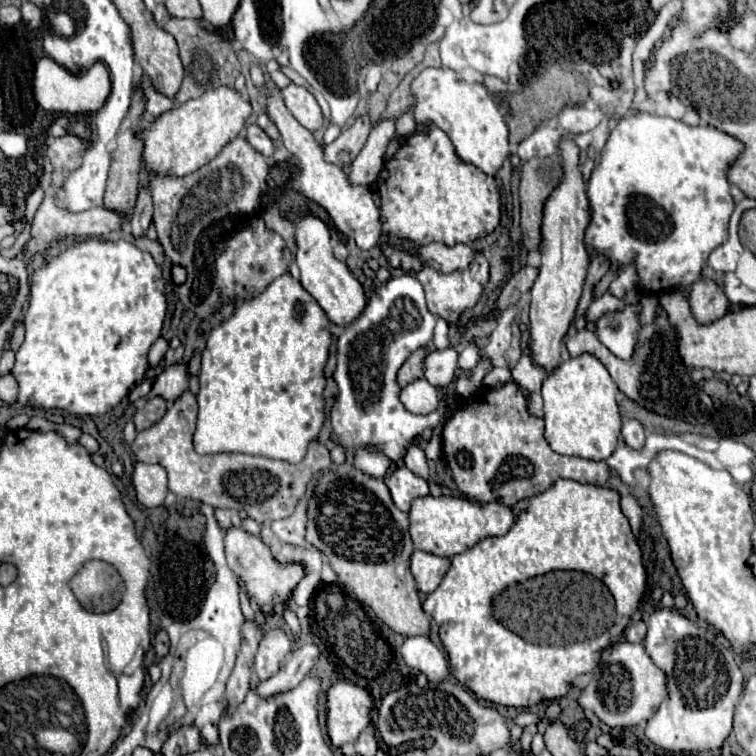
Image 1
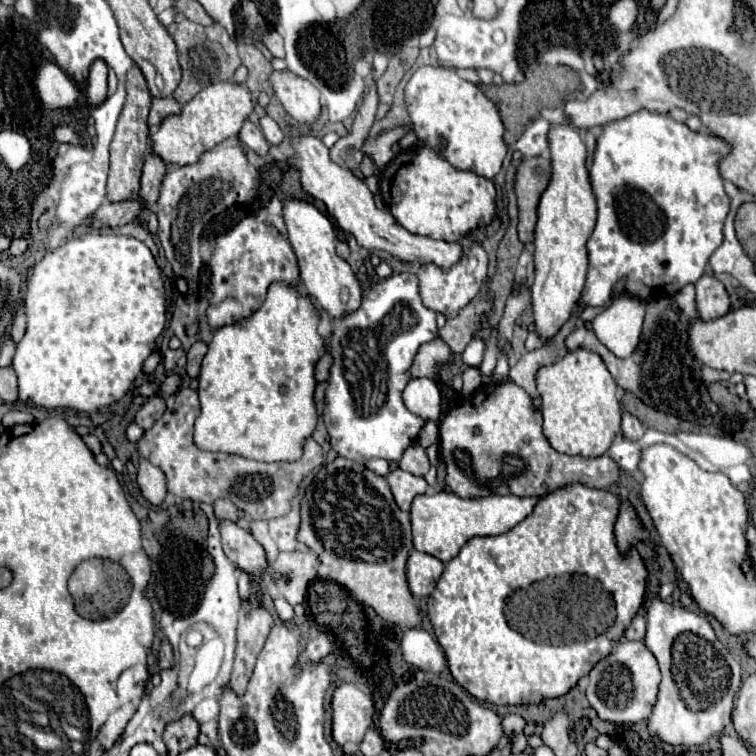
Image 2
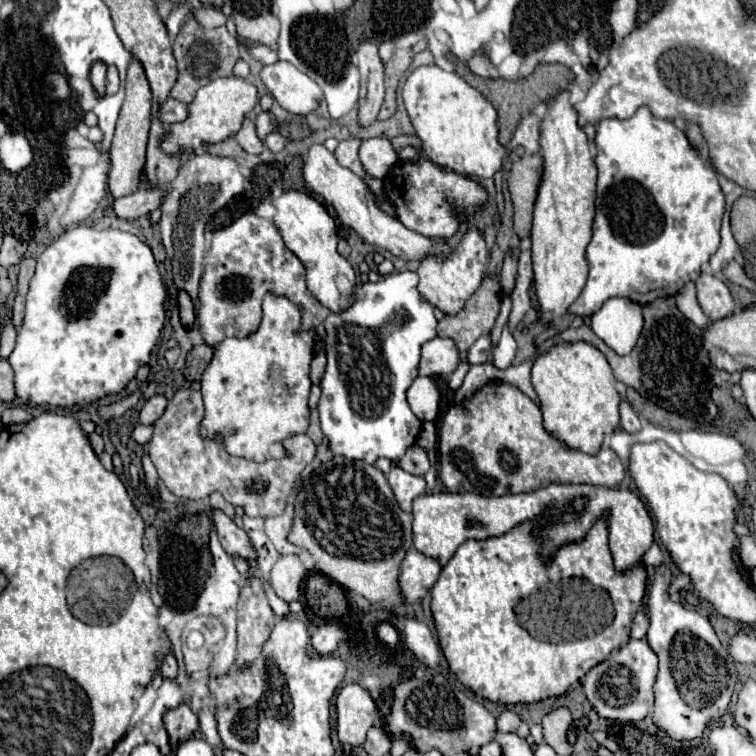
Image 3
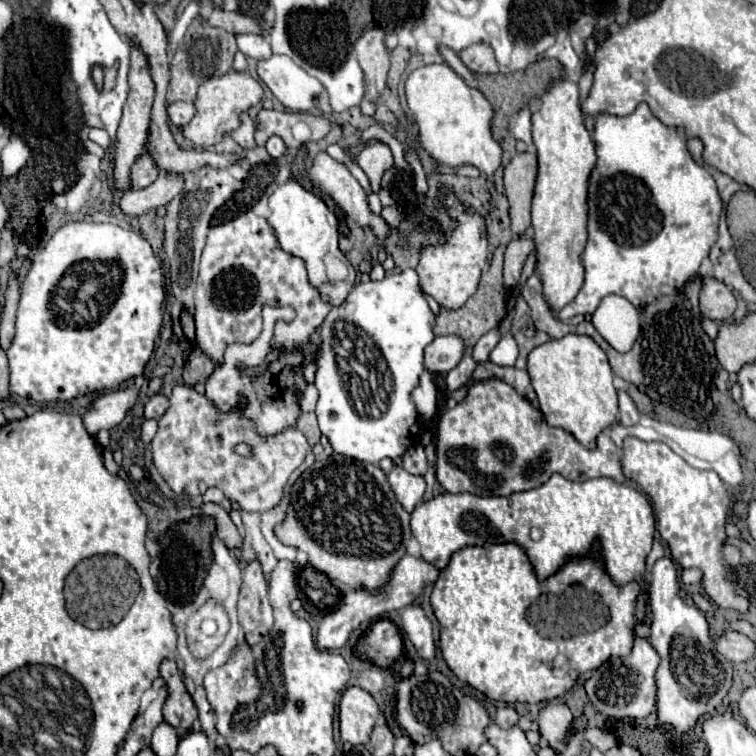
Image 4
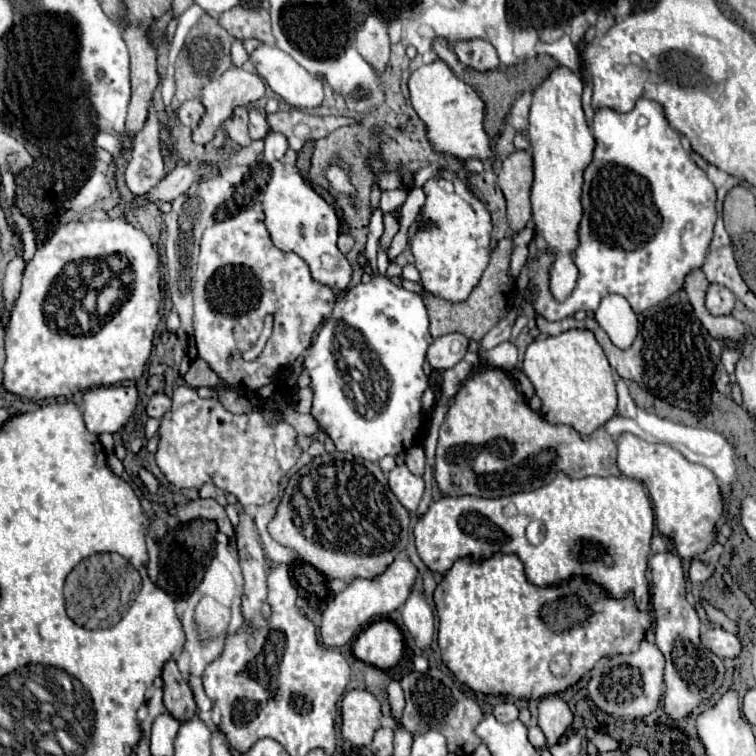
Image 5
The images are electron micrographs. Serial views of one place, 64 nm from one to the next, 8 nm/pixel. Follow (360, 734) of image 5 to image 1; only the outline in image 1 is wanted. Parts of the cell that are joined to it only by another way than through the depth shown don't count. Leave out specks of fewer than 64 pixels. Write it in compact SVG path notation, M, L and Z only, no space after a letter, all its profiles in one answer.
M344 680L332 684L326 690L326 730L332 746L354 742L370 724L370 708L372 698L364 688Z

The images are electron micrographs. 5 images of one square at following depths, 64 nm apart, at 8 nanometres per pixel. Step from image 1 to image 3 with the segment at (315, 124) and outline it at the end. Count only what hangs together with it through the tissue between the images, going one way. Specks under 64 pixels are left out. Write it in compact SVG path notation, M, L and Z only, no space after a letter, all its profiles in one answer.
M276 62L262 68L262 82L278 104L292 116L306 116L320 106L322 90L290 62Z

